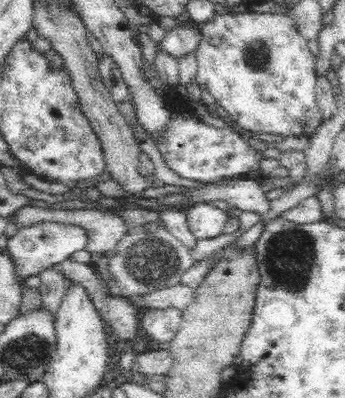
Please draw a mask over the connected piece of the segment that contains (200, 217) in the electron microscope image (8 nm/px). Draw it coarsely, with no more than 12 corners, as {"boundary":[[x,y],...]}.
{"boundary":[[212,204],[186,209],[195,238],[223,234],[228,216]]}

